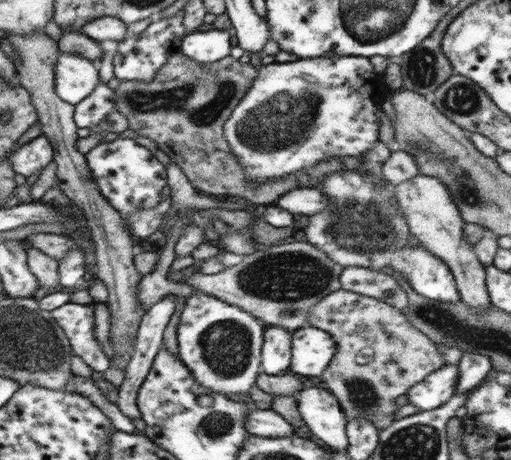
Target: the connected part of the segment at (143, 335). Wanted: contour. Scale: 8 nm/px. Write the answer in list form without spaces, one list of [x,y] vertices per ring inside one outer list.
[[[174,294],[165,295],[159,302],[145,311],[144,317],[142,317],[142,321],[140,321],[134,349],[131,353],[130,361],[125,367],[126,375],[124,377],[124,382],[122,382],[119,387],[118,401],[116,404],[118,409],[131,421],[136,421],[136,419],[140,419],[141,417],[141,411],[137,406],[141,385],[145,383],[145,377],[149,375],[150,368],[157,357],[157,353],[165,347],[162,335],[164,335],[164,329],[166,329],[168,321],[170,321],[170,318],[174,315],[177,299],[178,297]]]

